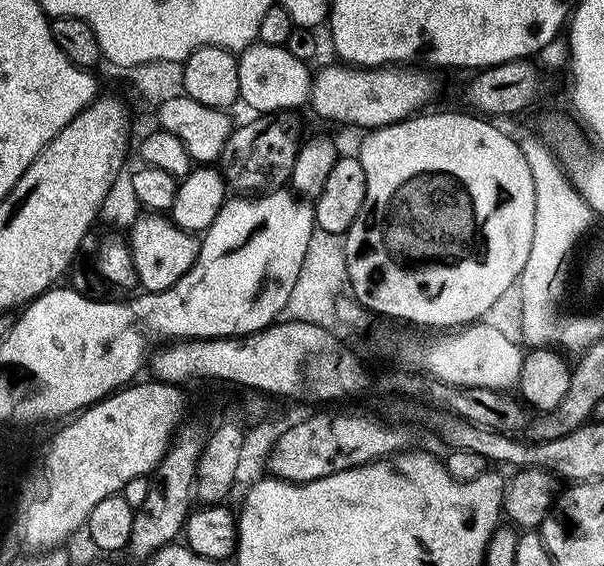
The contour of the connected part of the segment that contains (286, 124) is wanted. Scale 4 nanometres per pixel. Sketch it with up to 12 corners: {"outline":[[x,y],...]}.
{"outline":[[296,111],[238,123],[219,171],[237,194],[290,183],[301,150]]}

